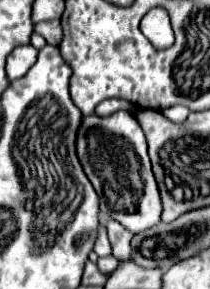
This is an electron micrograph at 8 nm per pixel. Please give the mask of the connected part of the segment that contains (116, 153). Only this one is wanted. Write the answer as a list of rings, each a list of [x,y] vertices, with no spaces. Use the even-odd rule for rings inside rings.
[[[117,112],[113,116],[85,116],[79,128],[77,154],[87,178],[95,186],[101,200],[101,216],[113,218],[133,234],[139,234],[161,220],[163,204],[159,186],[151,170],[145,134],[131,112]]]

